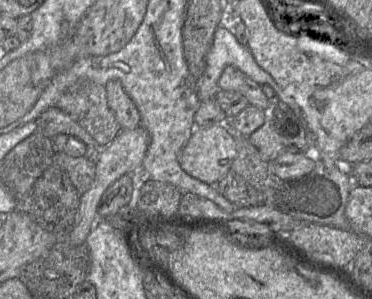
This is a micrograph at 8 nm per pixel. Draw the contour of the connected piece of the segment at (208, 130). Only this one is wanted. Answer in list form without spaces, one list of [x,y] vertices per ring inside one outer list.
[[[225,124],[196,128],[178,155],[181,168],[191,177],[208,185],[216,185],[230,171],[237,156],[236,134]]]

